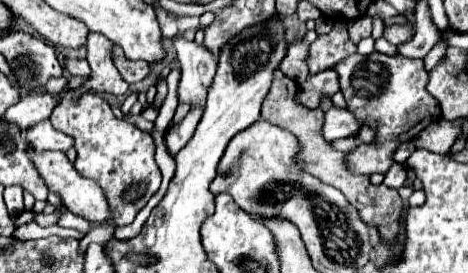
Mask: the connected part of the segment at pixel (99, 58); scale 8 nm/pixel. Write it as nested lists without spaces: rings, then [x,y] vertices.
[[[89,33],[85,47],[91,74],[86,89],[96,89],[100,93],[112,93],[112,95],[124,95],[128,91],[128,83],[120,77],[118,69],[112,63],[113,45],[102,34]]]

